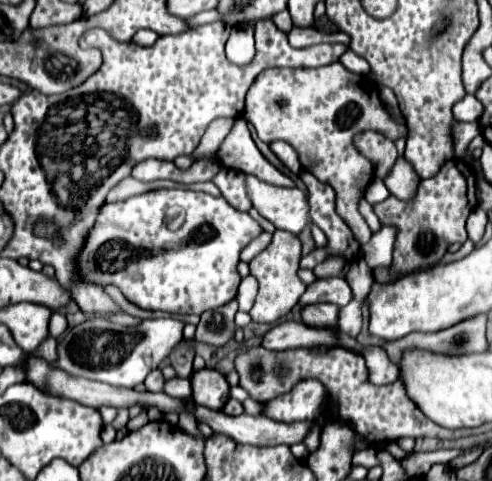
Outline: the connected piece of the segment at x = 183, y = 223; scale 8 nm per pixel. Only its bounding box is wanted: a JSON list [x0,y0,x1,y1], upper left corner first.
[78,189,262,313]

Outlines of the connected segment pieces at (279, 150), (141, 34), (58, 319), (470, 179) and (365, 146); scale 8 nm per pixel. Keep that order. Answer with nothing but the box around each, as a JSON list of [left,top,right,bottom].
[[270,141,302,173],[132,29,158,45],[50,311,66,339],[374,159,476,283],[356,131,398,179]]

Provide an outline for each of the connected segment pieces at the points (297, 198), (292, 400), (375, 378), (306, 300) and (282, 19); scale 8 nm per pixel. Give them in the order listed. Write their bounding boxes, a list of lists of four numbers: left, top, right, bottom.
[[248,175,312,233],[264,381,326,423],[366,349,400,385],[298,277,352,307],[272,9,292,31]]

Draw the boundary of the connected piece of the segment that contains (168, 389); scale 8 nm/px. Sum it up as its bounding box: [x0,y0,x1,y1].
[164,379,192,399]

